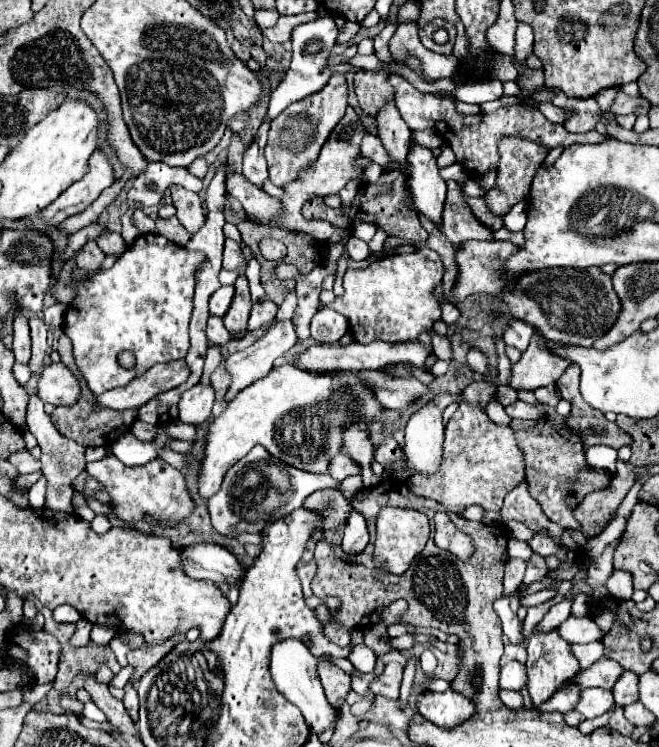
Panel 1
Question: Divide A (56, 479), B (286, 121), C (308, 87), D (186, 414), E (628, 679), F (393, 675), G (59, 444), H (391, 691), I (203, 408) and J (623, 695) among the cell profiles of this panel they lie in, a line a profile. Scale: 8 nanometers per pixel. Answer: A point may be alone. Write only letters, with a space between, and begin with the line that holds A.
A G
B
C
D I
E J
F H

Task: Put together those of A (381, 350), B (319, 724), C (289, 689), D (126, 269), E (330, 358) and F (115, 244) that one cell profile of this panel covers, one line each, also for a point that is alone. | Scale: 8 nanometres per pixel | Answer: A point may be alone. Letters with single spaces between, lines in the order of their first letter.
A E
B C
D
F

